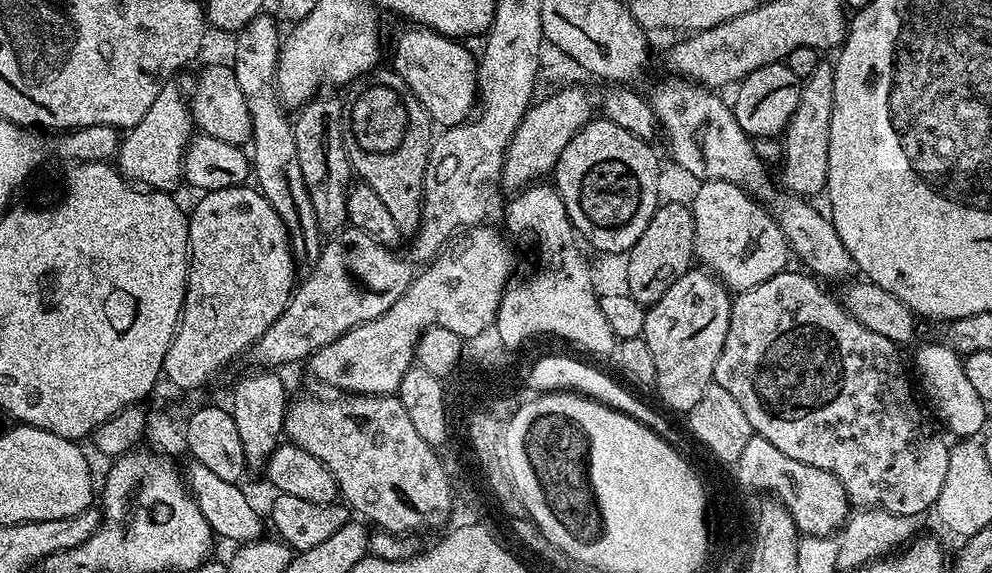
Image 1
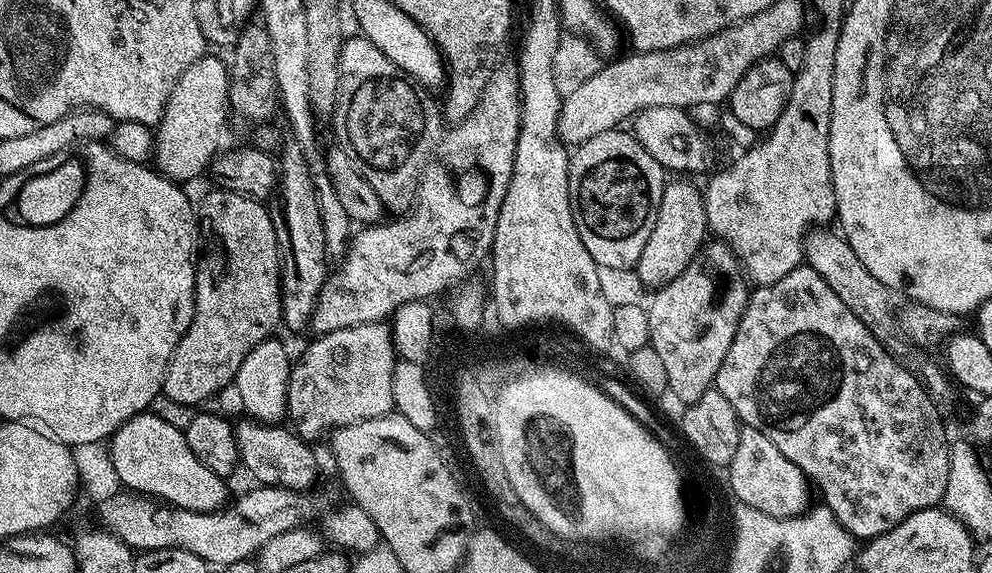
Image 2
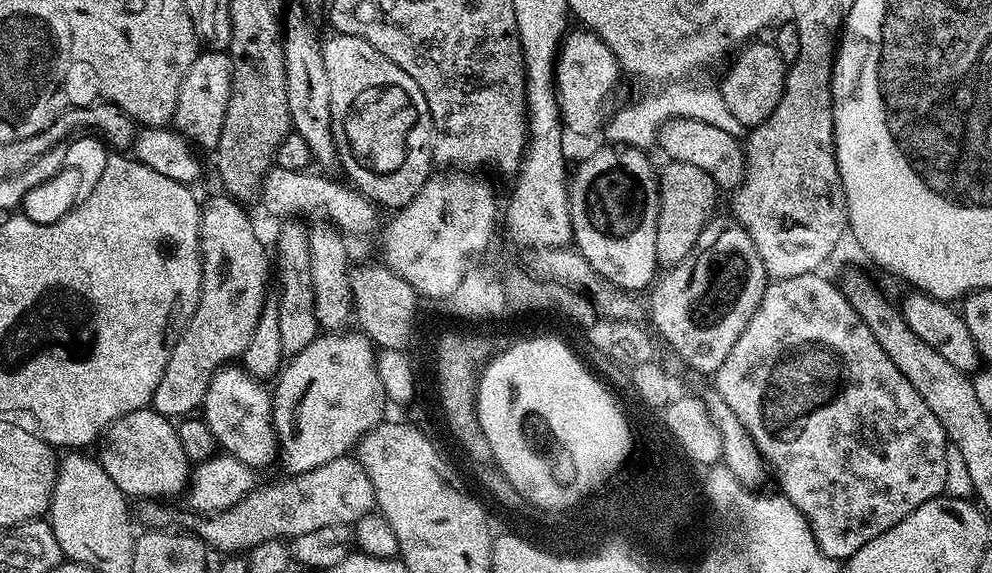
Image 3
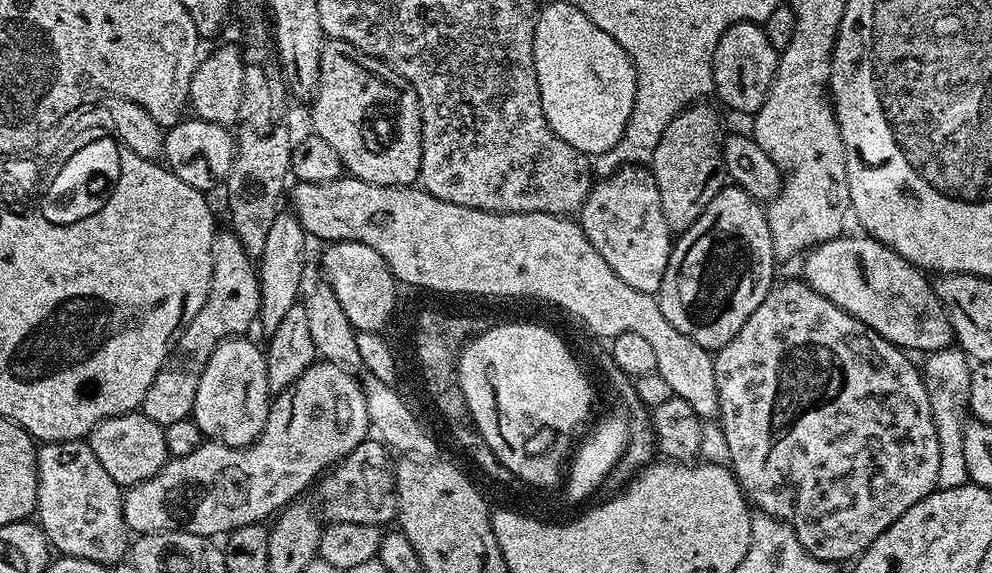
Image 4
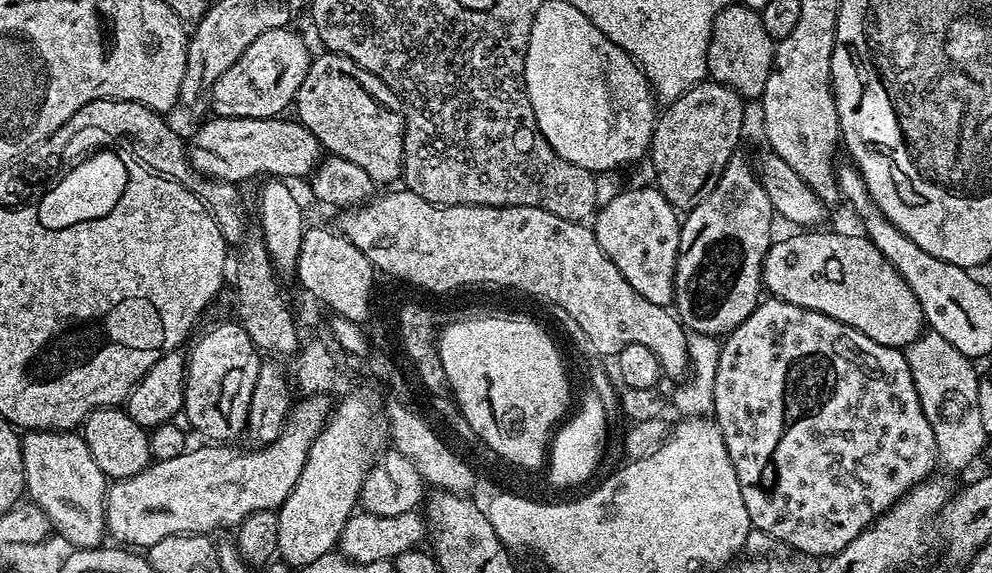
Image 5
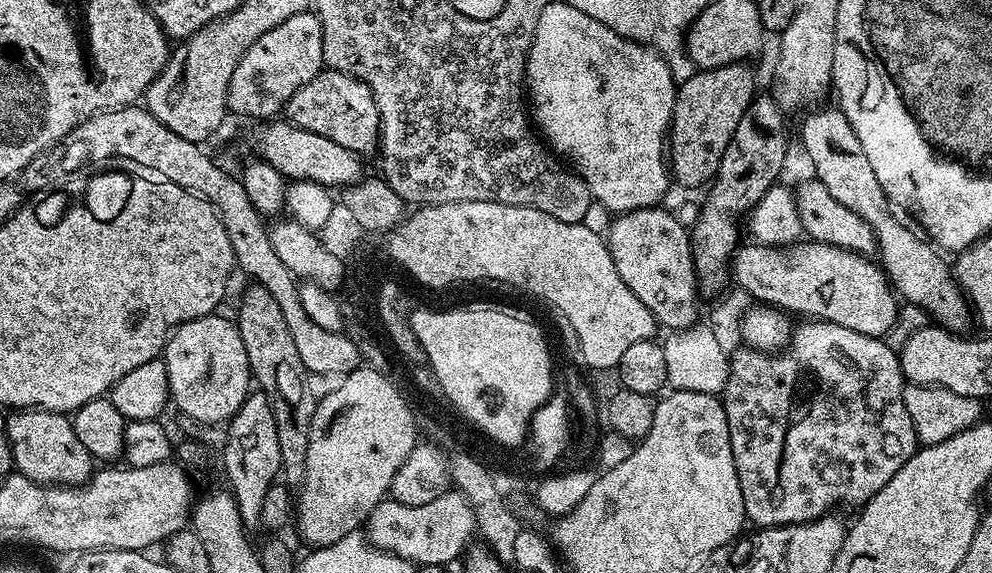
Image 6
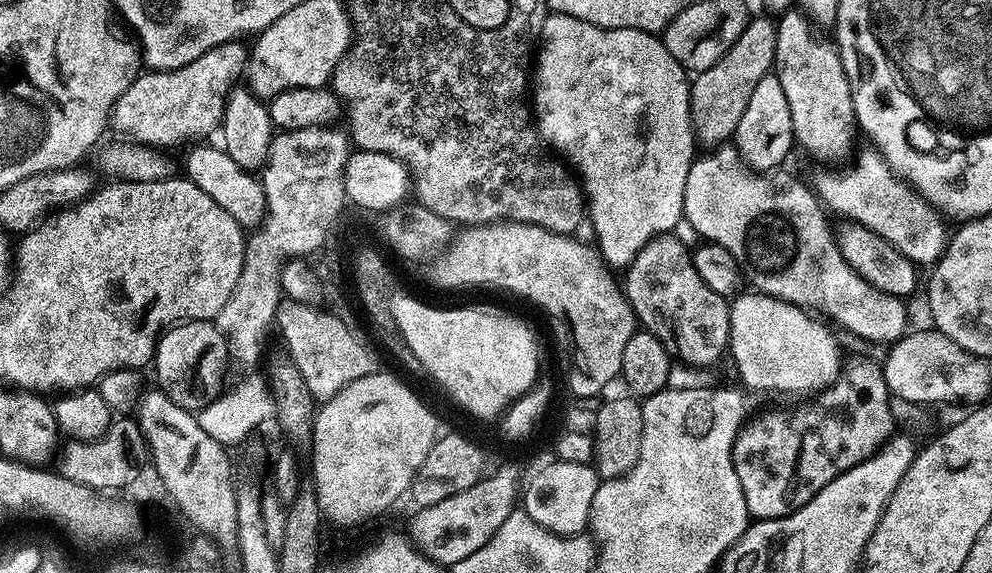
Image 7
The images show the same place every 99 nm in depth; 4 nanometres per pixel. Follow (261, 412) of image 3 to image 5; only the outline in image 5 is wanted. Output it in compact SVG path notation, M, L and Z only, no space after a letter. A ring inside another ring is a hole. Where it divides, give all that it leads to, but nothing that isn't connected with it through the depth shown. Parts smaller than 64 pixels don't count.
M238 322L216 324L200 336L200 341L186 356L184 373L183 419L188 419L212 442L232 442L243 433L250 410L250 394L258 382L261 353L252 344L250 334Z

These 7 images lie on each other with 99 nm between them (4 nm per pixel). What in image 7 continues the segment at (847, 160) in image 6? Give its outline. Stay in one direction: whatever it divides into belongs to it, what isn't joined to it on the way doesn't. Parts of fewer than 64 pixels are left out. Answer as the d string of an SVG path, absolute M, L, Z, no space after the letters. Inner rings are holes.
M798 10L785 12L776 24L776 59L774 75L782 82L786 103L790 106L790 122L795 143L800 144L816 160L824 164L836 164L852 152L858 137L858 125L854 114L854 104L848 86L846 72L840 61L840 54L831 43L823 44L812 37L813 29L804 14Z

